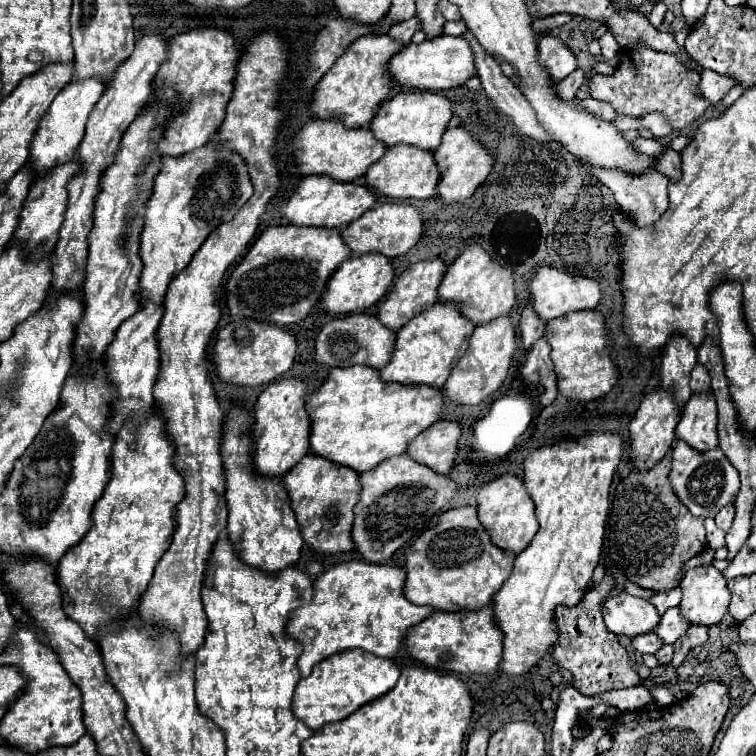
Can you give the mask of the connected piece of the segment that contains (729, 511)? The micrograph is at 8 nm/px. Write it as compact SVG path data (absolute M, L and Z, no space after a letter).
M725 505L725 507L717 513L715 523L717 523L719 529L723 529L723 531L727 533L727 529L731 529L731 525L733 525L733 517L735 517L735 507L733 507L733 505Z

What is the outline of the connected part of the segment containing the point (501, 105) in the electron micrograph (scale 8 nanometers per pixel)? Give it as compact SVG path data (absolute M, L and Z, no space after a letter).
M467 31L463 37L467 37L467 41L471 43L473 51L475 51L475 63L477 63L477 75L483 83L485 93L489 95L489 99L493 101L493 105L497 107L497 111L505 113L511 117L511 121L517 125L517 129L537 141L553 141L551 137L545 135L545 131L539 127L533 109L529 107L529 103L525 101L525 97L519 93L519 89L513 85L513 81L501 71L499 63L489 57L485 53L485 49L481 49L481 45L477 43L477 39L471 35L471 31Z

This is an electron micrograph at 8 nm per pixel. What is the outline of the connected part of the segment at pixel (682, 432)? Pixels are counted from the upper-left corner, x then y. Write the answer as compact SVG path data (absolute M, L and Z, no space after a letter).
M693 393L681 411L681 421L675 429L681 441L687 441L697 451L713 449L717 441L717 405L713 393Z

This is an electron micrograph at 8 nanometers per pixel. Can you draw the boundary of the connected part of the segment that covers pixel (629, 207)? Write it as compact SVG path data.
M583 165L587 171L591 171L603 185L607 185L613 195L615 195L615 201L617 205L625 211L625 215L637 225L637 227L649 227L653 223L659 221L661 213L665 213L669 201L667 201L667 185L669 185L669 179L665 175L661 175L659 171L653 171L653 173L647 173L645 177L631 177L619 169L595 169L595 167L589 167L589 165Z

